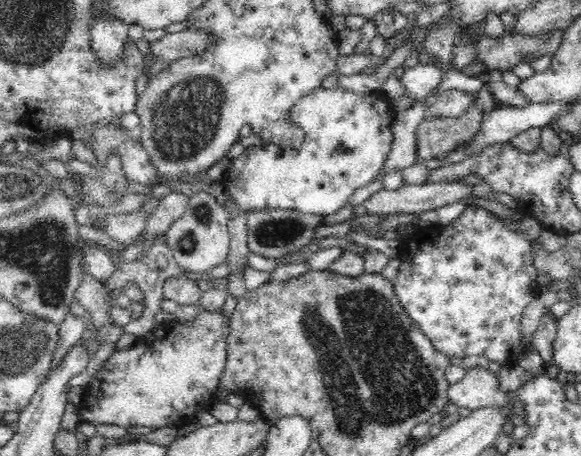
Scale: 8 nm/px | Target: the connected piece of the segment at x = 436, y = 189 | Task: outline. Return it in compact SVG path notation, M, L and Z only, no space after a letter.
M462 181L456 182L427 182L426 184L411 184L387 191L377 187L364 206L369 214L388 215L390 213L423 213L433 211L455 201L463 200L472 195L472 187Z

